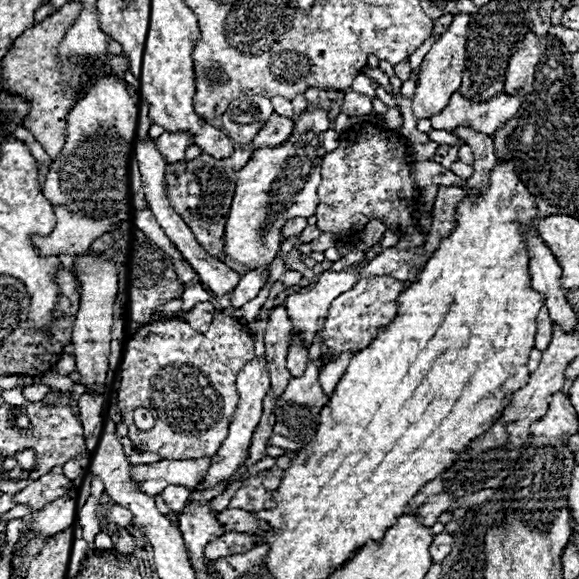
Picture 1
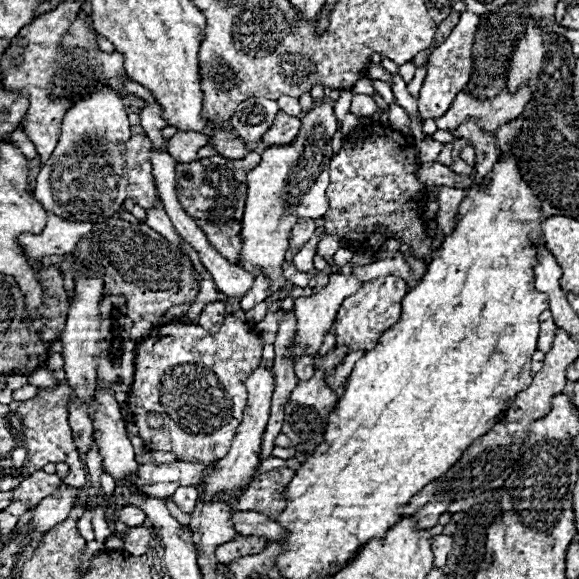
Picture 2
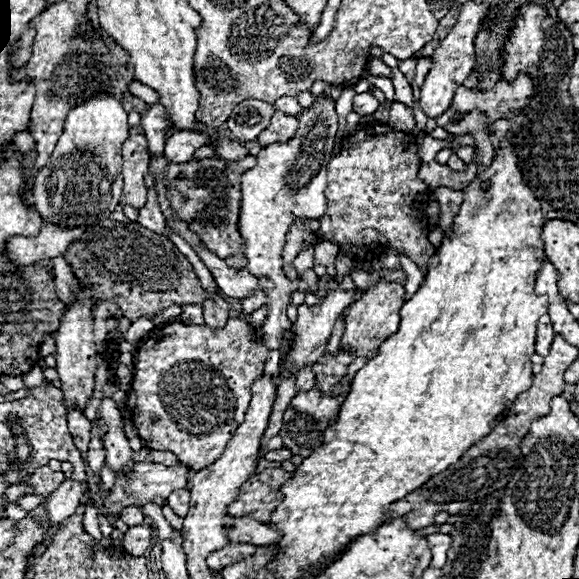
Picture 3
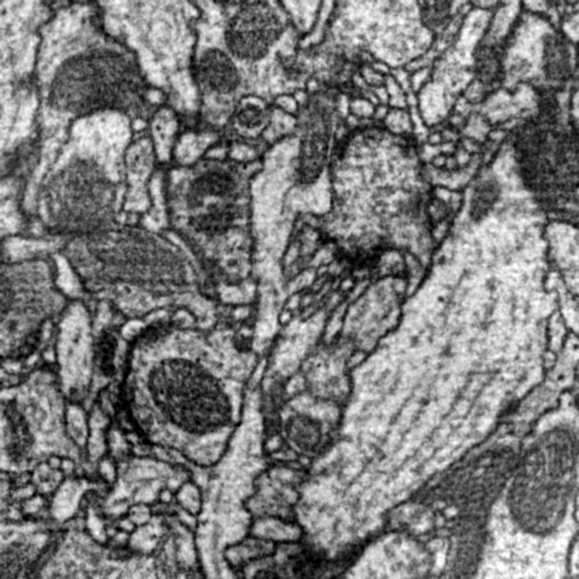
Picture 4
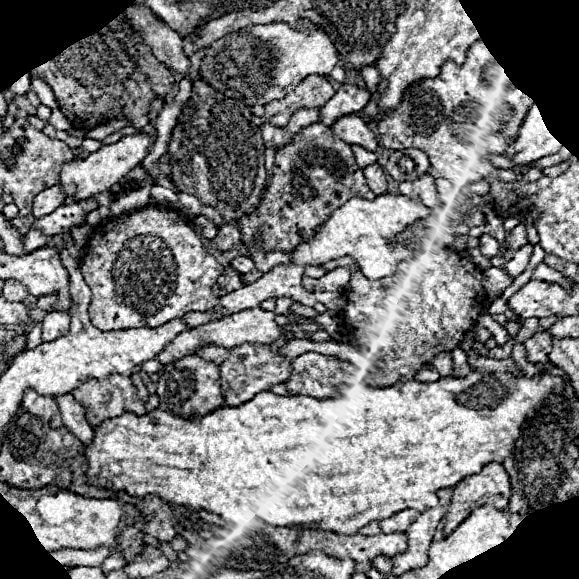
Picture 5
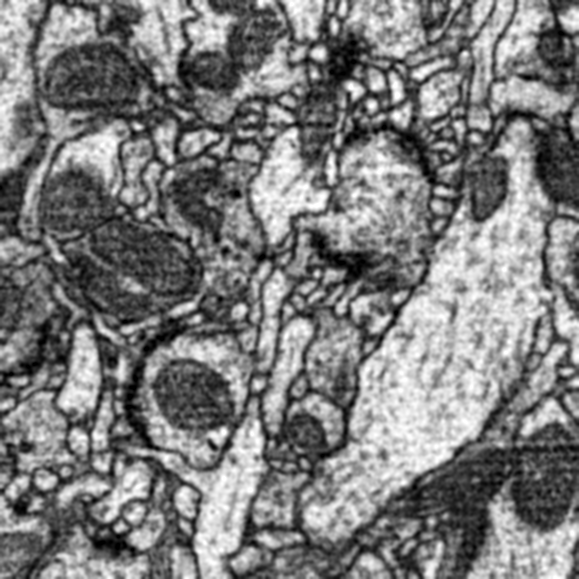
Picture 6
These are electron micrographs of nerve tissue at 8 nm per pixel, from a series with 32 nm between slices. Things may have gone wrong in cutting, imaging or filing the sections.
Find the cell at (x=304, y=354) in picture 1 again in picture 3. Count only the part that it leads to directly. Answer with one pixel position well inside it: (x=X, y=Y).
(x=305, y=381)

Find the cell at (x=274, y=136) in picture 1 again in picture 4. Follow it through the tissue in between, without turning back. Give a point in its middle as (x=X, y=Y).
(x=281, y=123)

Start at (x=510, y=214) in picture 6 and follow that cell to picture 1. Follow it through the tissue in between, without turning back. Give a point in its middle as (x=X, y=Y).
(x=442, y=373)

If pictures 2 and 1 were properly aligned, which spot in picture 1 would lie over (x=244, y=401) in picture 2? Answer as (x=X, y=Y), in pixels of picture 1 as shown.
(x=236, y=400)

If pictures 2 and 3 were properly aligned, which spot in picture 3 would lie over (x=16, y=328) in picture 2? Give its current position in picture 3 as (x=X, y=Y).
(x=8, y=330)

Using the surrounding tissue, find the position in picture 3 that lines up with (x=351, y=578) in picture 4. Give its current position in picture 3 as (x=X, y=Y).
(x=337, y=575)

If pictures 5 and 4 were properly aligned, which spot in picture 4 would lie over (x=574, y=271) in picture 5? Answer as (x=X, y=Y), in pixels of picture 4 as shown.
(x=434, y=53)

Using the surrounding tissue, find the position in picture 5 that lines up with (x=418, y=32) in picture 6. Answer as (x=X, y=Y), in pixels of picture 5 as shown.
(x=577, y=247)

